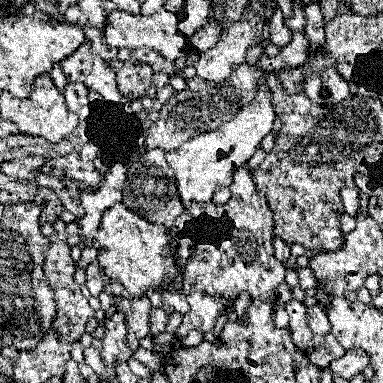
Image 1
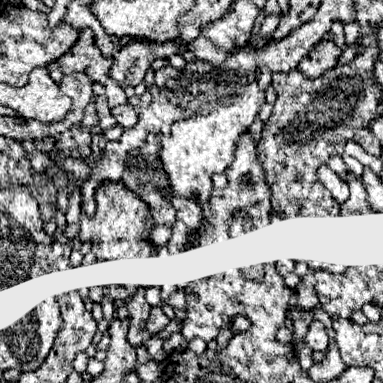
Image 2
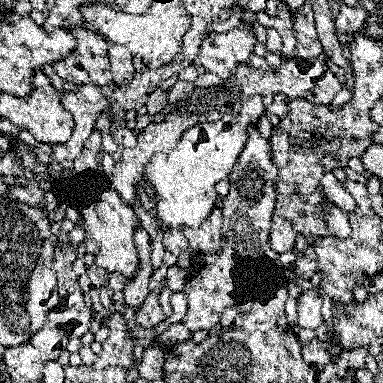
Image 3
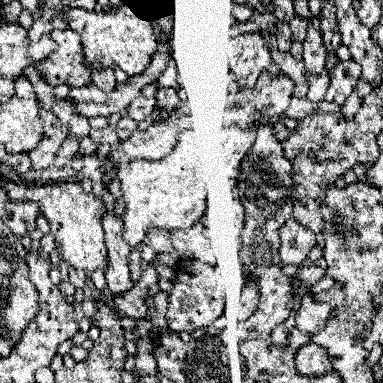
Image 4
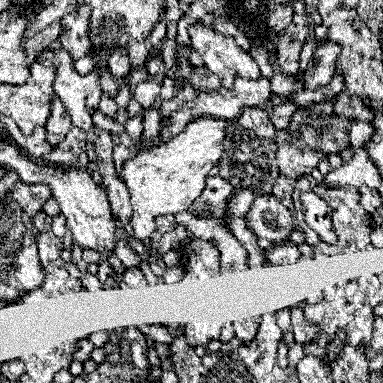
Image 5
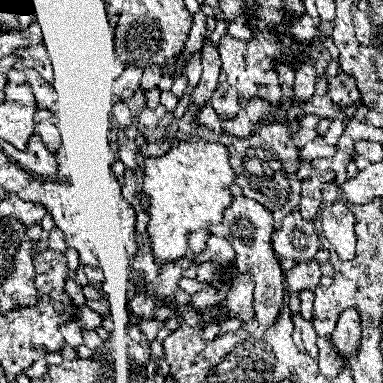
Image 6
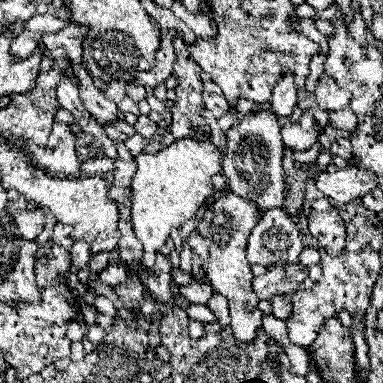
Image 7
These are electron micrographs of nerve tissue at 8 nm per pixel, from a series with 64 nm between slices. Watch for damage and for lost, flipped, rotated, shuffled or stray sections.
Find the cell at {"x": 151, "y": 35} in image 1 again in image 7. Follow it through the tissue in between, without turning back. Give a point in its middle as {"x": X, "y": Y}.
{"x": 121, "y": 37}

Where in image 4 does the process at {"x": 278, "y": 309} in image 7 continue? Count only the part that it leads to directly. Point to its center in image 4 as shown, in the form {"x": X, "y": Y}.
{"x": 313, "y": 317}

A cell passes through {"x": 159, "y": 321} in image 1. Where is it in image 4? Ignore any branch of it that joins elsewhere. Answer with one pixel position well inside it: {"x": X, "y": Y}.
{"x": 133, "y": 304}

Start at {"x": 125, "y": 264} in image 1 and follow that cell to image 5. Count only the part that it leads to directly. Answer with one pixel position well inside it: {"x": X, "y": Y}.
{"x": 86, "y": 205}

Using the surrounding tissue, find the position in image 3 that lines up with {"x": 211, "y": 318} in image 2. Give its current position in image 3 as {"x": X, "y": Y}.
{"x": 213, "y": 304}

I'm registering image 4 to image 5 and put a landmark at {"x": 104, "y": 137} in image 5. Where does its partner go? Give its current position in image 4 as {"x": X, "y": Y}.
{"x": 95, "y": 148}

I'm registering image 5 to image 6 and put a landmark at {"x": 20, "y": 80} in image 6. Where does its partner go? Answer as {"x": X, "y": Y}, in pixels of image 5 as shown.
{"x": 45, "y": 59}

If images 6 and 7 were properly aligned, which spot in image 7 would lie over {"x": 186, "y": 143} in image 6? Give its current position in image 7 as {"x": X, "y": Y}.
{"x": 183, "y": 138}

